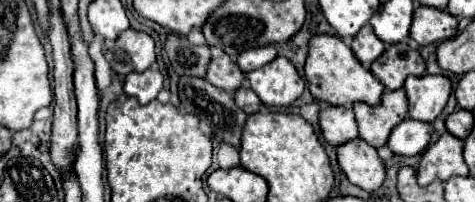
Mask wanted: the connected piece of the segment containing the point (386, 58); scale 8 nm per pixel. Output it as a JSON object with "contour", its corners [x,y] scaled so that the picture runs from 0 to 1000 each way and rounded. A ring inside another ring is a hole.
{"contour":[[[829,213],[783,312],[779,342],[813,441],[829,450],[846,441],[859,371],[893,371],[897,312],[876,243],[859,233],[859,213]]]}

